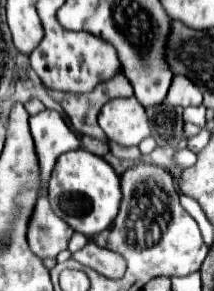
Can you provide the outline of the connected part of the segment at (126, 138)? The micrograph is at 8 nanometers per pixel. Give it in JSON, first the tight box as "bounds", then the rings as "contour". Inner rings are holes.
{"bounds":[98,97,150,147],"contour":[[[136,97],[106,103],[98,115],[98,123],[106,137],[122,147],[140,145],[142,139],[150,137],[148,115]]]}

